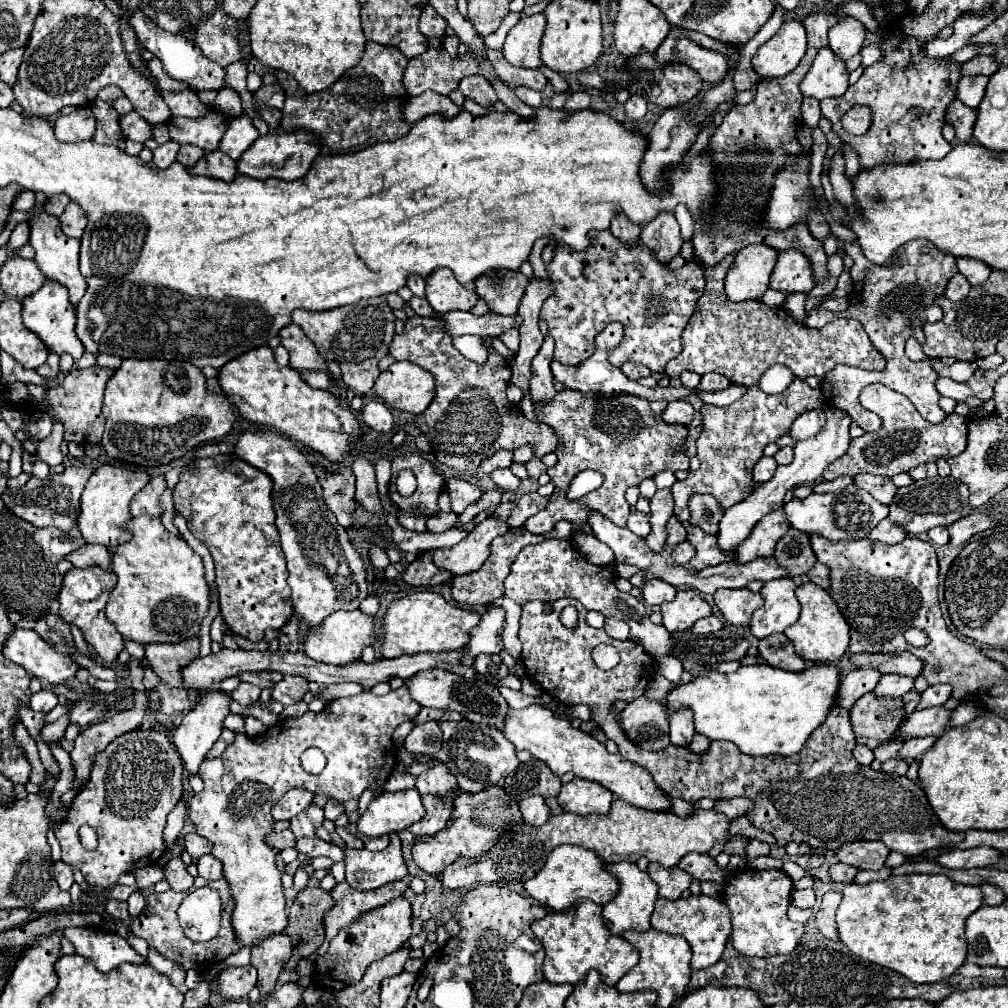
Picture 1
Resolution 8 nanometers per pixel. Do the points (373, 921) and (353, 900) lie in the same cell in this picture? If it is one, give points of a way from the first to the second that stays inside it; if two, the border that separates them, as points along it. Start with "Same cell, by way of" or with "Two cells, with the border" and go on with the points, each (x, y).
Two cells, with the border (334, 938), (338, 934), (339, 929), (352, 924), (354, 920), (357, 920), (361, 915), (365, 915), (367, 911), (379, 908), (394, 898), (403, 897)

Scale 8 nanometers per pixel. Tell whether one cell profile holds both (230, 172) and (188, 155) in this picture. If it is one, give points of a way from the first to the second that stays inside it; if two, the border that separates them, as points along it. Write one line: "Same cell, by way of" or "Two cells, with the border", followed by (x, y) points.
Two cells, with the border (187, 169), (191, 168), (192, 166), (195, 166), (205, 156), (205, 153)

